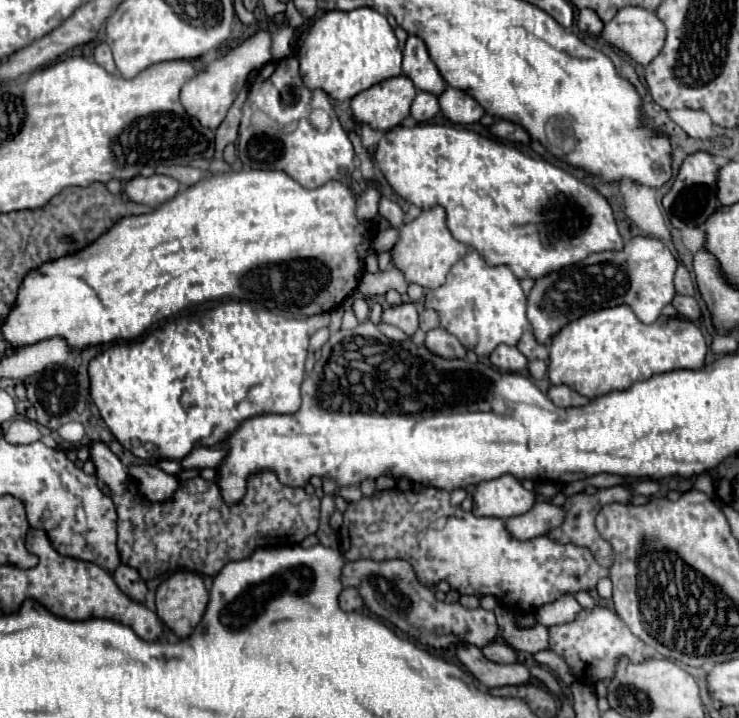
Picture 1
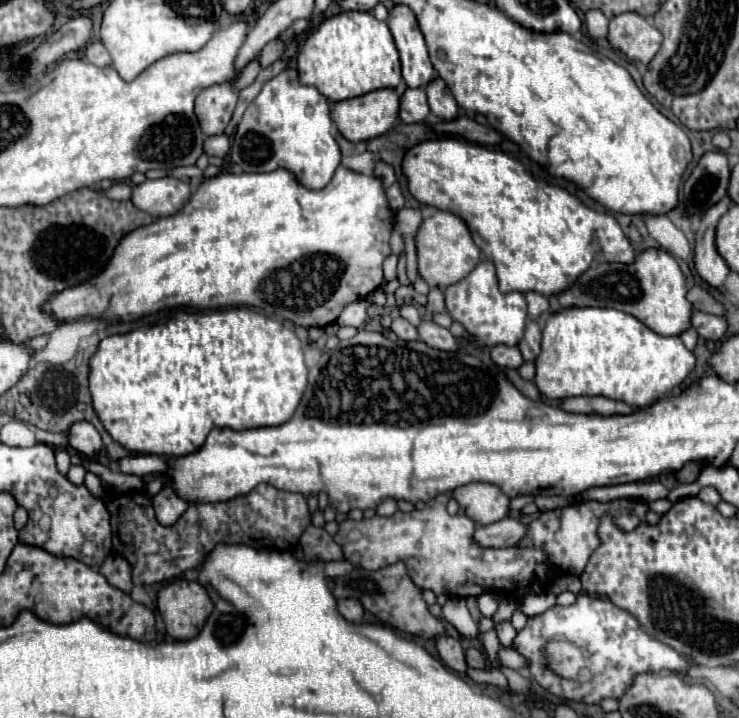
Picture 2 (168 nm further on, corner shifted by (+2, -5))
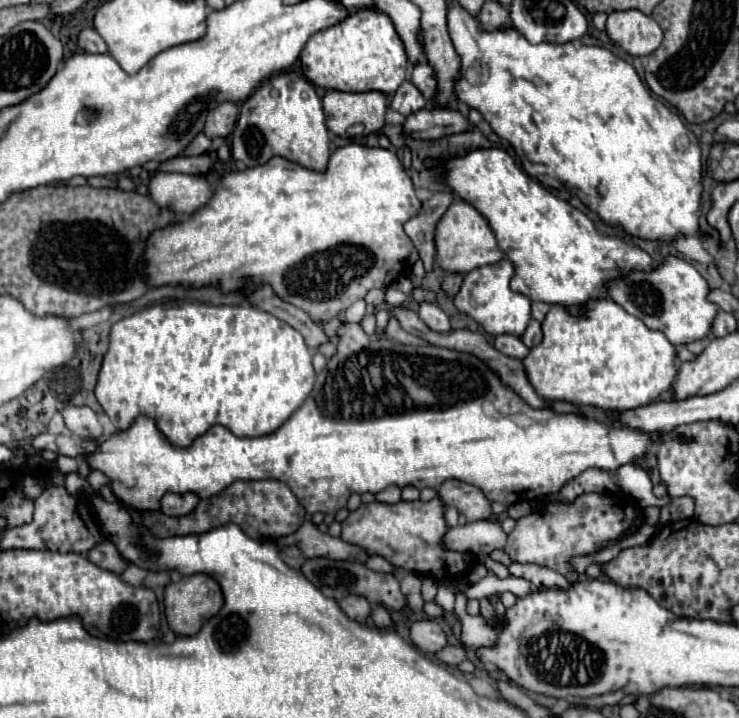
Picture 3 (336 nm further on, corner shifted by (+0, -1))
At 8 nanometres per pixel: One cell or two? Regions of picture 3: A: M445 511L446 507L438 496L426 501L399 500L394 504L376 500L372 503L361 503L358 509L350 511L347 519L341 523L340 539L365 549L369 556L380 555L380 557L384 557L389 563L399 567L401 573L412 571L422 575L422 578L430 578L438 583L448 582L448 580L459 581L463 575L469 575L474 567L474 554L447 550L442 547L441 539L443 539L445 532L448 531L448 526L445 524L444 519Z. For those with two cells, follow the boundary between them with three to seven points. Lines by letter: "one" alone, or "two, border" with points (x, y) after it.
A: one

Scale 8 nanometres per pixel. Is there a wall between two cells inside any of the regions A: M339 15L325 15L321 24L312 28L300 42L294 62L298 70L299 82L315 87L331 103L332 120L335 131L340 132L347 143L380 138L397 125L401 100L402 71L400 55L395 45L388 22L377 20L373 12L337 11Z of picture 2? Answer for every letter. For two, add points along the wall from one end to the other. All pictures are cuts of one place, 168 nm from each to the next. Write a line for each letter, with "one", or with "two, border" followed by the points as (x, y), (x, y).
A: two, border (400, 89), (397, 87), (384, 87), (370, 90), (359, 96), (339, 100), (332, 105)

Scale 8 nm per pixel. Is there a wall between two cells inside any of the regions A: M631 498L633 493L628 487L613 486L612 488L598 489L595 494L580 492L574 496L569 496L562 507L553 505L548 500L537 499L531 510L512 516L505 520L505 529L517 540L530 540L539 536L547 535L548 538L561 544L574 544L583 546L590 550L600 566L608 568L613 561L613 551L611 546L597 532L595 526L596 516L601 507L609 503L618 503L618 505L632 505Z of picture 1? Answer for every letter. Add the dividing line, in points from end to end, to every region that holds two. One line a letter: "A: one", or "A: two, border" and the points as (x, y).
A: two, border (562, 507), (564, 517), (560, 524), (553, 527), (547, 534)

